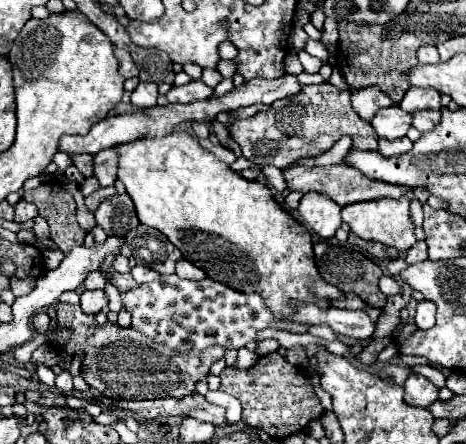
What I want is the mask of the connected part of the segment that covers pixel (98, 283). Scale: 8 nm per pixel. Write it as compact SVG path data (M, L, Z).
M90 272L86 276L86 280L82 282L78 292L82 292L82 290L98 290L98 288L104 288L104 284L106 284L106 280L100 276L100 272Z

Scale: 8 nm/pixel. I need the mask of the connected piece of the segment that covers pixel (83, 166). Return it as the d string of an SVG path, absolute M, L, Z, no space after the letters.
M90 154L72 156L72 160L74 160L74 166L76 166L84 176L92 176L92 162L94 162L94 156L90 156Z

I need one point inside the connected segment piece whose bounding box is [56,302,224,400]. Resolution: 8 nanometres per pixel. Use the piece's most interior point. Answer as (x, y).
(120, 363)

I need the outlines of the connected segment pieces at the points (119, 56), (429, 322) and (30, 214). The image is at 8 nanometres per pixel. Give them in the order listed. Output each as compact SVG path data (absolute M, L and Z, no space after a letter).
M114 48L114 56L116 56L116 60L118 60L118 72L120 72L124 78L134 78L134 76L138 76L136 64L134 64L132 56L130 56L126 50Z
M430 300L418 302L416 316L414 316L418 328L432 328L434 326L434 316L436 316L436 304L434 302L430 302Z
M20 200L20 202L16 204L16 216L14 216L14 222L24 224L24 222L36 218L36 216L38 216L38 208L36 208L32 202Z

